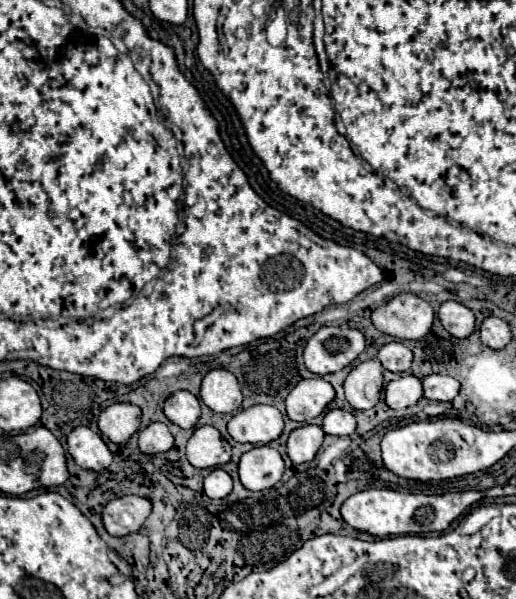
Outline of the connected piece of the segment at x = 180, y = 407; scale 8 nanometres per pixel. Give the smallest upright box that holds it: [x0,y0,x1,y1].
[164,391,200,429]

